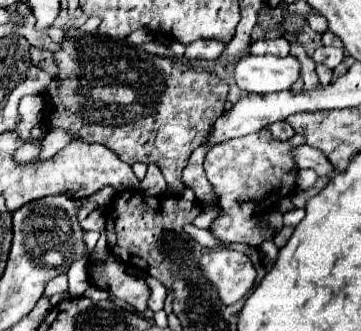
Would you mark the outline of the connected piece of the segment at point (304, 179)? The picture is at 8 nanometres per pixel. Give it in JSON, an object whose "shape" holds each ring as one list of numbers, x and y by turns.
{"shape":[[299,169,296,186,298,190,306,190,312,187,318,179,318,175,311,169]]}

